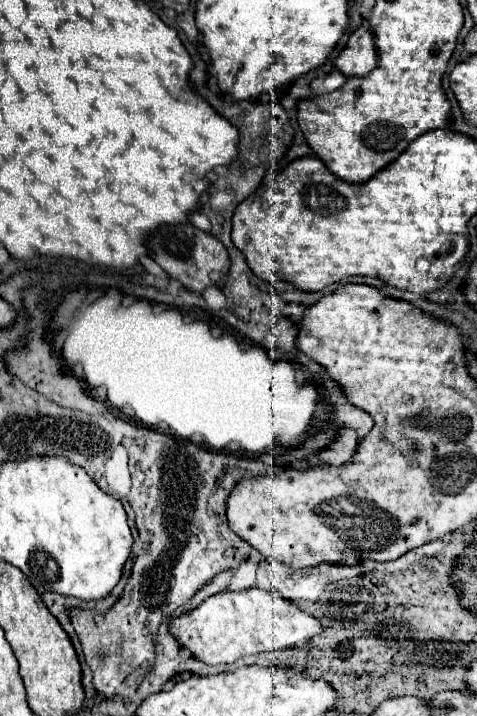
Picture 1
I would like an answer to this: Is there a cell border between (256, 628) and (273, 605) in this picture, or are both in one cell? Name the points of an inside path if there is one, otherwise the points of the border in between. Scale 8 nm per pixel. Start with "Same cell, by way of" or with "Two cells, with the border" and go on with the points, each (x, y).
Same cell, by way of (263, 616)

